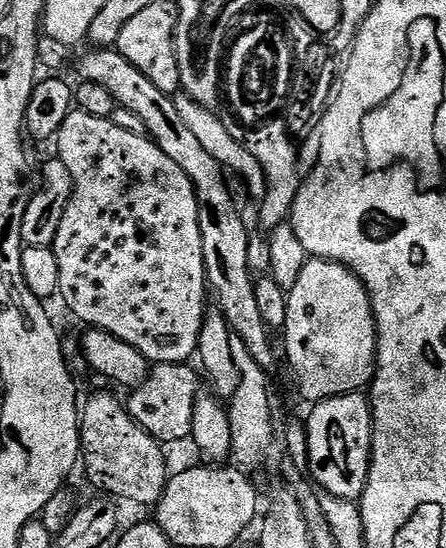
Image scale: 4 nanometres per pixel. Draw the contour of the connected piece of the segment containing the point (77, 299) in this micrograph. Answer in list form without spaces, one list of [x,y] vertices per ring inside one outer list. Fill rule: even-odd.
[[[72,111],[65,119],[65,123],[61,123],[57,134],[58,141],[58,160],[63,161],[65,167],[69,167],[69,175],[73,179],[73,187],[75,188],[65,207],[65,215],[61,215],[61,227],[57,227],[53,246],[57,255],[57,271],[61,271],[58,296],[63,297],[68,311],[77,320],[84,321],[84,326],[100,329],[121,339],[121,343],[129,343],[129,347],[137,347],[137,351],[141,351],[141,355],[145,355],[145,359],[149,363],[182,365],[190,362],[192,360],[190,357],[196,356],[204,314],[209,309],[209,304],[207,304],[207,297],[209,301],[207,268],[201,247],[199,200],[195,194],[191,176],[185,171],[181,171],[181,167],[177,167],[177,163],[173,163],[173,159],[169,159],[169,155],[165,155],[165,151],[161,151],[161,147],[157,147],[150,137],[133,135],[133,131],[124,131],[123,128],[117,127],[117,123],[113,123],[110,117],[98,117],[82,111]]]

